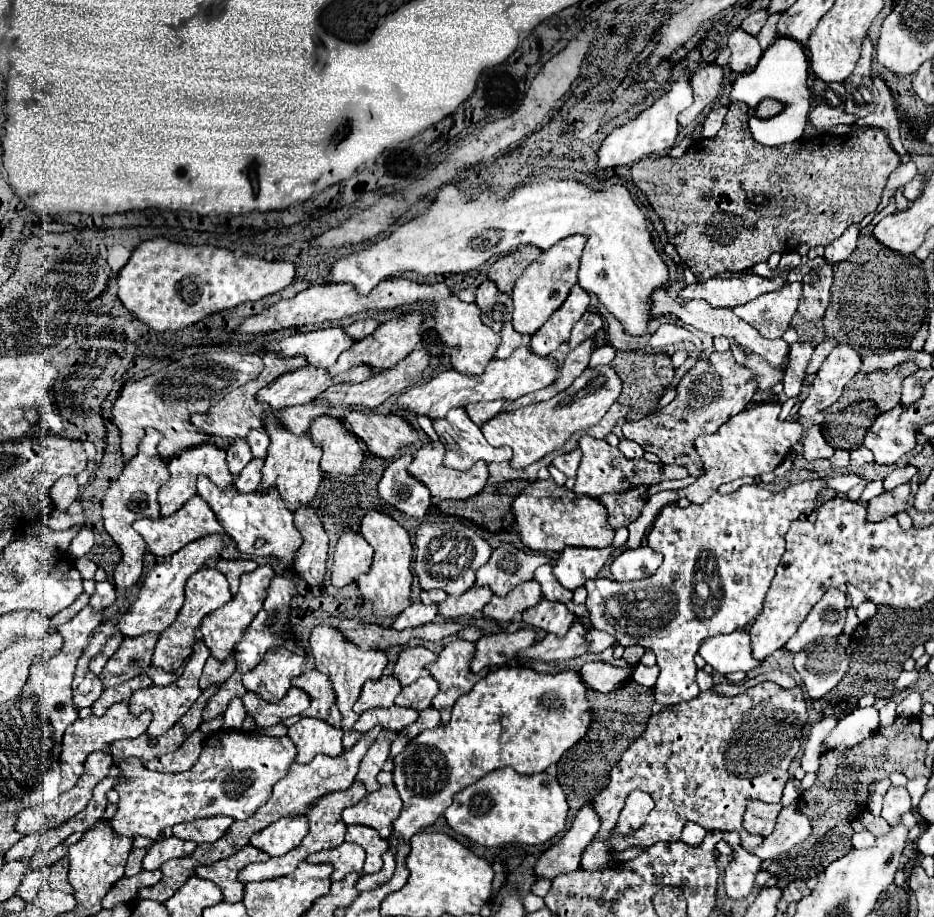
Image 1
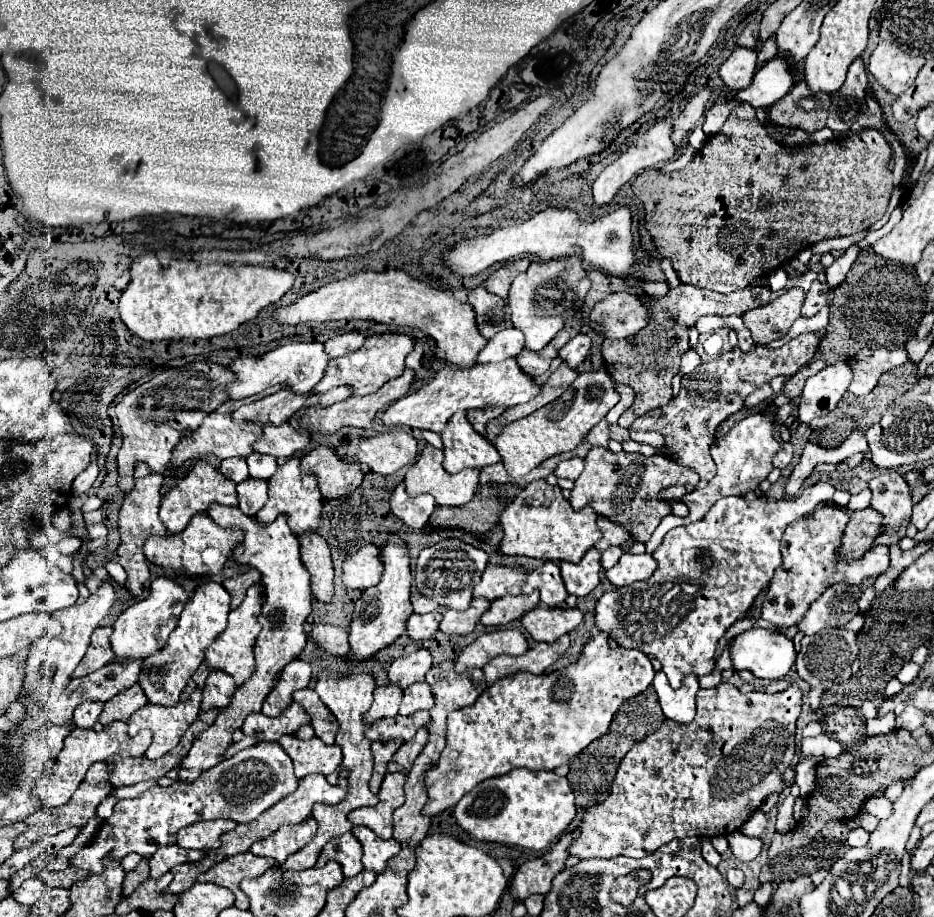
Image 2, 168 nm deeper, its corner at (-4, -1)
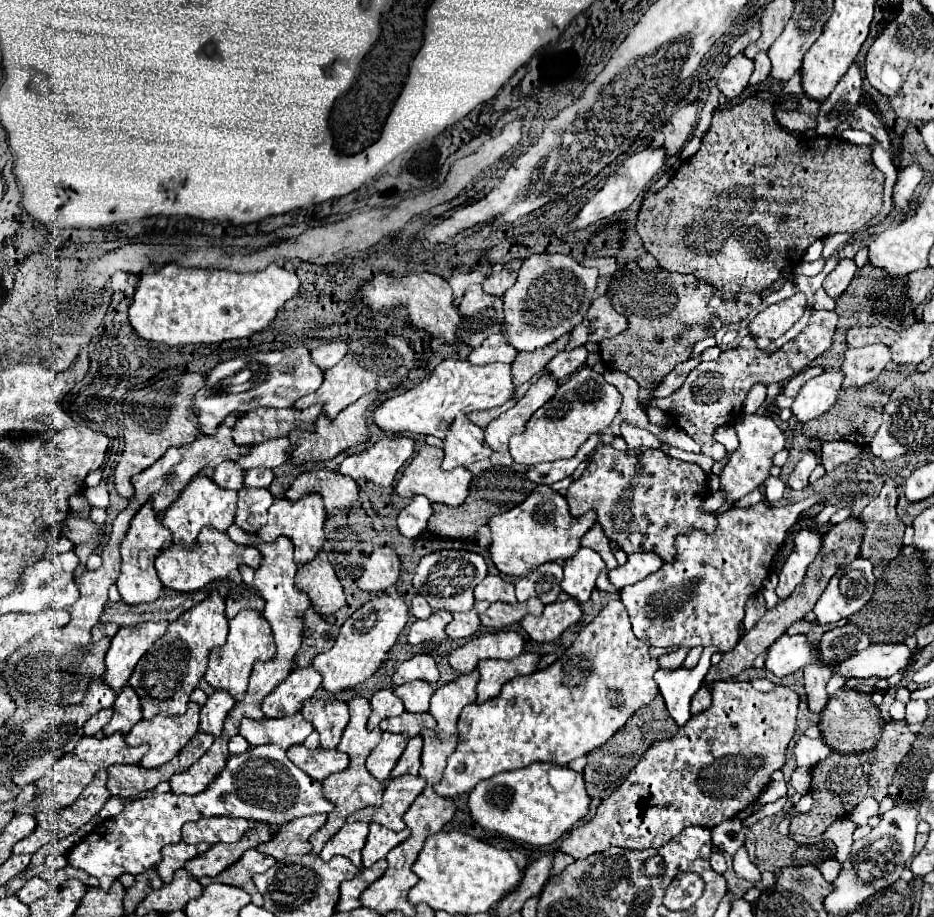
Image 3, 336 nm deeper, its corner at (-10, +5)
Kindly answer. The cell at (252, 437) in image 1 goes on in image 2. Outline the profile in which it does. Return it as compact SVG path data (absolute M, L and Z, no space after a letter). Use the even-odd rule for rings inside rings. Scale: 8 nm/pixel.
M251 454L247 460L249 466L249 478L255 480L269 480L277 472L277 460L273 456L263 456L263 454Z

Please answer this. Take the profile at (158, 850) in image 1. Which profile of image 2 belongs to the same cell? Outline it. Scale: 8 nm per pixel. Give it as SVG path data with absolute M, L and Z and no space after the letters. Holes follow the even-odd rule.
M165 846L165 848L159 848L151 860L149 860L149 866L151 866L151 878L161 878L163 874L167 874L173 866L177 864L183 864L183 862L197 862L201 860L205 854L201 850L183 850L179 846Z

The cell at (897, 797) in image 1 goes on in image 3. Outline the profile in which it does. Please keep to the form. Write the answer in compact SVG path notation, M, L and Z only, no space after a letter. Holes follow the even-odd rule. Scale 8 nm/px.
M865 798L863 802L859 802L855 806L855 810L851 812L851 820L857 824L857 826L863 826L867 824L867 820L871 816L877 816L879 814L879 802L875 798Z

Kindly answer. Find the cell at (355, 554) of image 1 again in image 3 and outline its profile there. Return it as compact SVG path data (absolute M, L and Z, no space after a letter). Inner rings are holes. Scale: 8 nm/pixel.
M377 546L363 566L361 578L357 578L359 588L367 592L385 592L395 586L401 574L401 560L389 546Z

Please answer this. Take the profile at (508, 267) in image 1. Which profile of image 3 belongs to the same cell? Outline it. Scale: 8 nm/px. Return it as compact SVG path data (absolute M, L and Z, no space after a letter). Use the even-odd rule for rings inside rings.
M511 260L511 262L507 262L503 266L503 270L495 272L495 274L489 274L483 280L483 290L487 294L493 294L493 296L503 296L515 284L515 278L517 278L517 272L521 268L521 262L523 260Z

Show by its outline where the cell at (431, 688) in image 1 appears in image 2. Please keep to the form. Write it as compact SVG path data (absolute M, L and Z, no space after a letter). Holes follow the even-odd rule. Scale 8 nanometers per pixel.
M427 682L411 684L403 690L403 702L401 702L401 716L411 716L419 710L431 710L433 708L433 694L429 692Z

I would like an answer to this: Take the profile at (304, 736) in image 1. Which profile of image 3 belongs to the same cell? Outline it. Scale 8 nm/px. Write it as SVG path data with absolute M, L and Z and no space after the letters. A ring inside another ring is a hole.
M303 744L291 746L287 750L287 756L297 768L301 768L305 774L309 774L313 780L319 782L333 772L343 772L349 764L347 754L339 750L325 750L325 748L309 750Z

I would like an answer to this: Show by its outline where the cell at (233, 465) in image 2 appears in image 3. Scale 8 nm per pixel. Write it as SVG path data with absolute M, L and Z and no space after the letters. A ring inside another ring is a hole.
M221 462L221 464L215 468L213 480L215 480L221 488L241 490L241 488L243 488L243 474L245 474L245 470L239 468L237 462Z

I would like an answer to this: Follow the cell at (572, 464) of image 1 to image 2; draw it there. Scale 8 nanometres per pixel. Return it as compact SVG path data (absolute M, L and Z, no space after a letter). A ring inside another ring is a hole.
M571 458L565 462L559 462L559 466L555 468L555 476L557 478L569 478L569 480L577 480L579 474L583 472L583 458Z

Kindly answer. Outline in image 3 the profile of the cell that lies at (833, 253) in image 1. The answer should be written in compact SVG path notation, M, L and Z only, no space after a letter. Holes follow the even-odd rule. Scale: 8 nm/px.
M843 258L843 260L837 264L837 268L825 278L825 282L823 282L825 292L827 292L833 300L839 298L839 296L845 292L845 288L849 286L853 274L855 274L855 262L849 260L849 258Z

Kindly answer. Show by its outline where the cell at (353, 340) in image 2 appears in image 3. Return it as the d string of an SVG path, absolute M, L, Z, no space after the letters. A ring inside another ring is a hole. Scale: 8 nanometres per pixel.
M345 340L325 342L311 350L311 358L321 370L329 370L343 358L343 354L347 354L347 348L349 348L349 342L345 342Z

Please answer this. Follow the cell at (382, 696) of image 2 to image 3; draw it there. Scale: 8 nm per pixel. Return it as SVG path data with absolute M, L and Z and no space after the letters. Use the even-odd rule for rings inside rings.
M383 688L383 690L377 690L371 698L371 716L369 716L369 728L373 730L375 726L379 726L379 722L383 718L389 718L389 716L401 716L405 712L403 708L403 702L393 694L393 690L389 688Z

